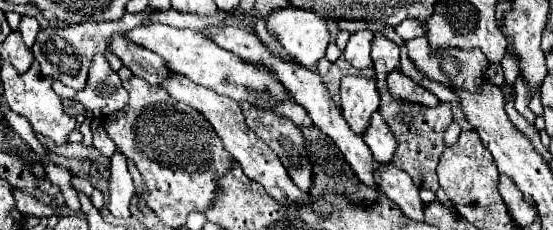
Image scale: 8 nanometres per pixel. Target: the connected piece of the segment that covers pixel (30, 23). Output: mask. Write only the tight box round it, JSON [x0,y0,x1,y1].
[19,16,39,48]

